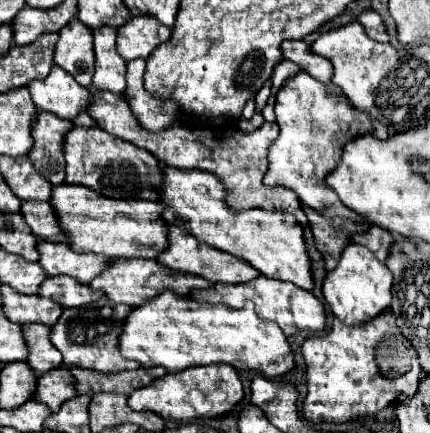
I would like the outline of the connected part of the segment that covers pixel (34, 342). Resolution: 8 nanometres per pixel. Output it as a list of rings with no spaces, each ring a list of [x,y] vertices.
[[[25,325],[23,329],[23,337],[27,341],[29,347],[29,357],[27,363],[31,365],[31,369],[35,373],[45,373],[51,369],[57,369],[63,361],[61,353],[57,351],[57,347],[49,341],[49,327],[47,325]]]

